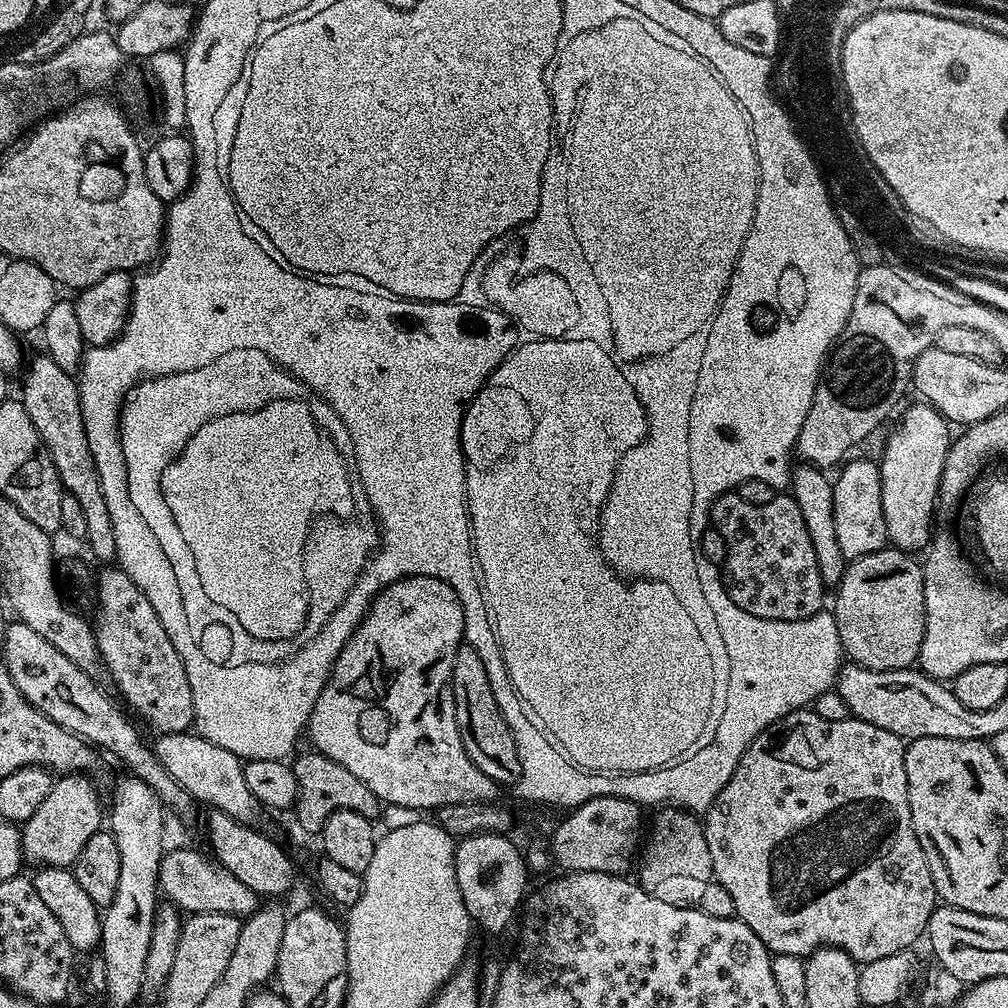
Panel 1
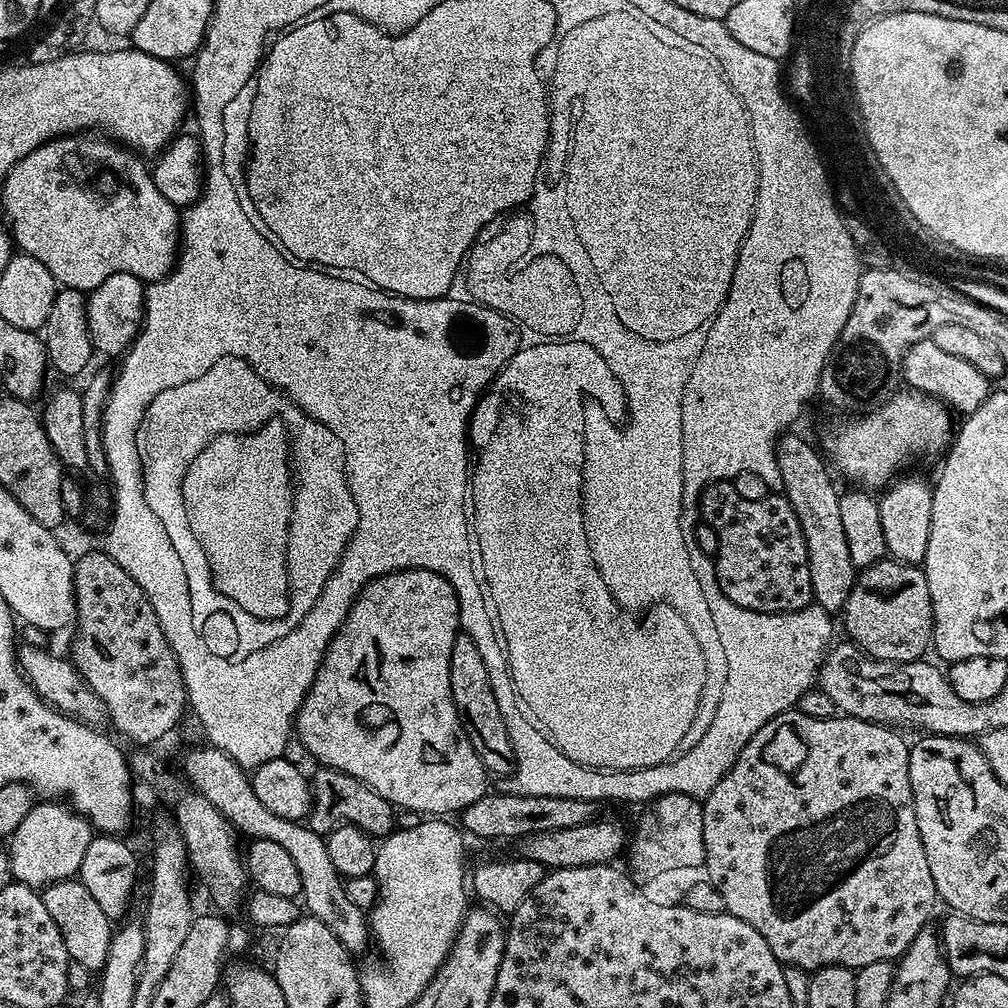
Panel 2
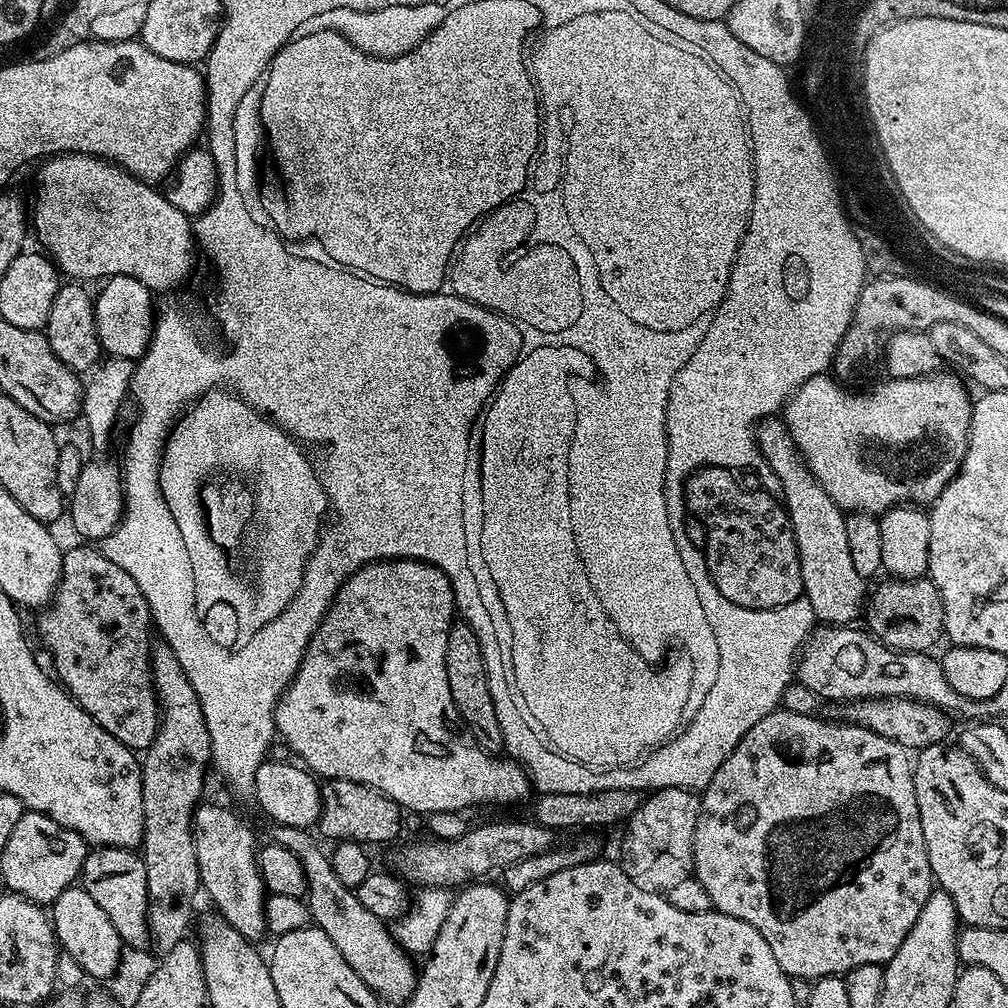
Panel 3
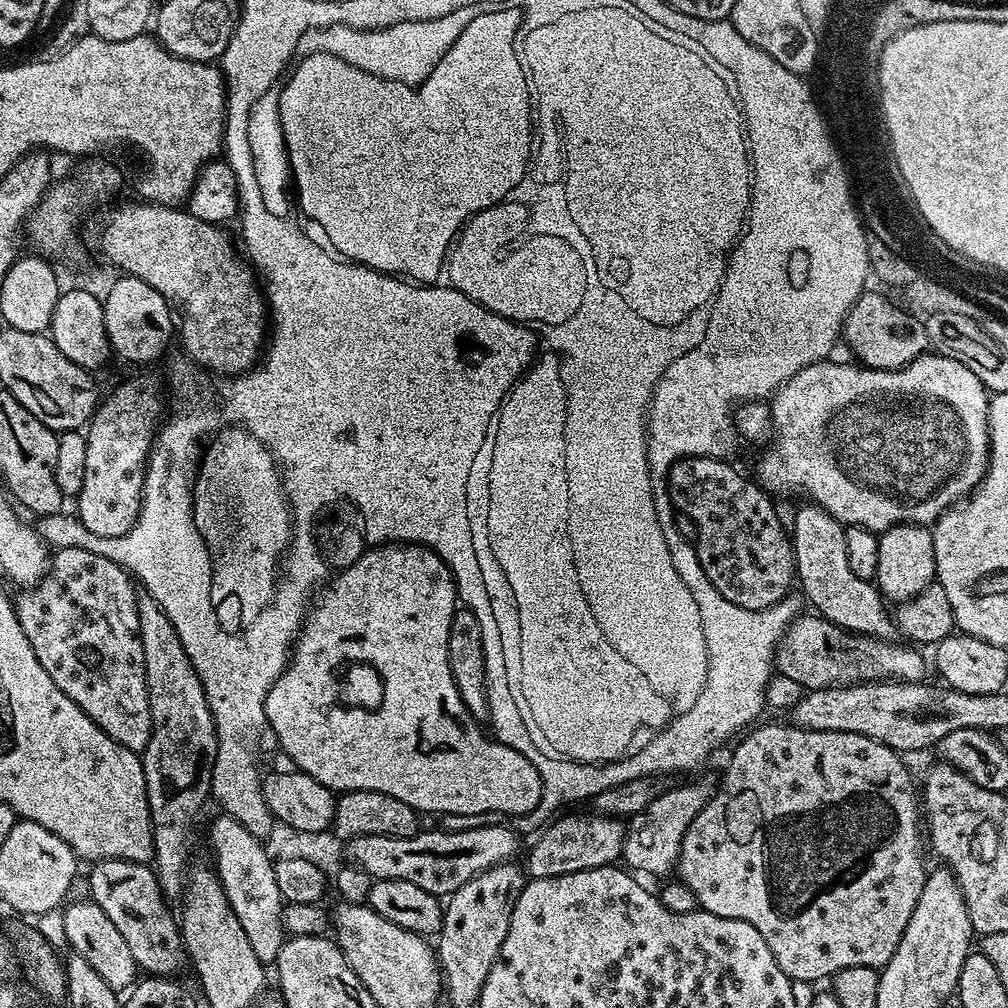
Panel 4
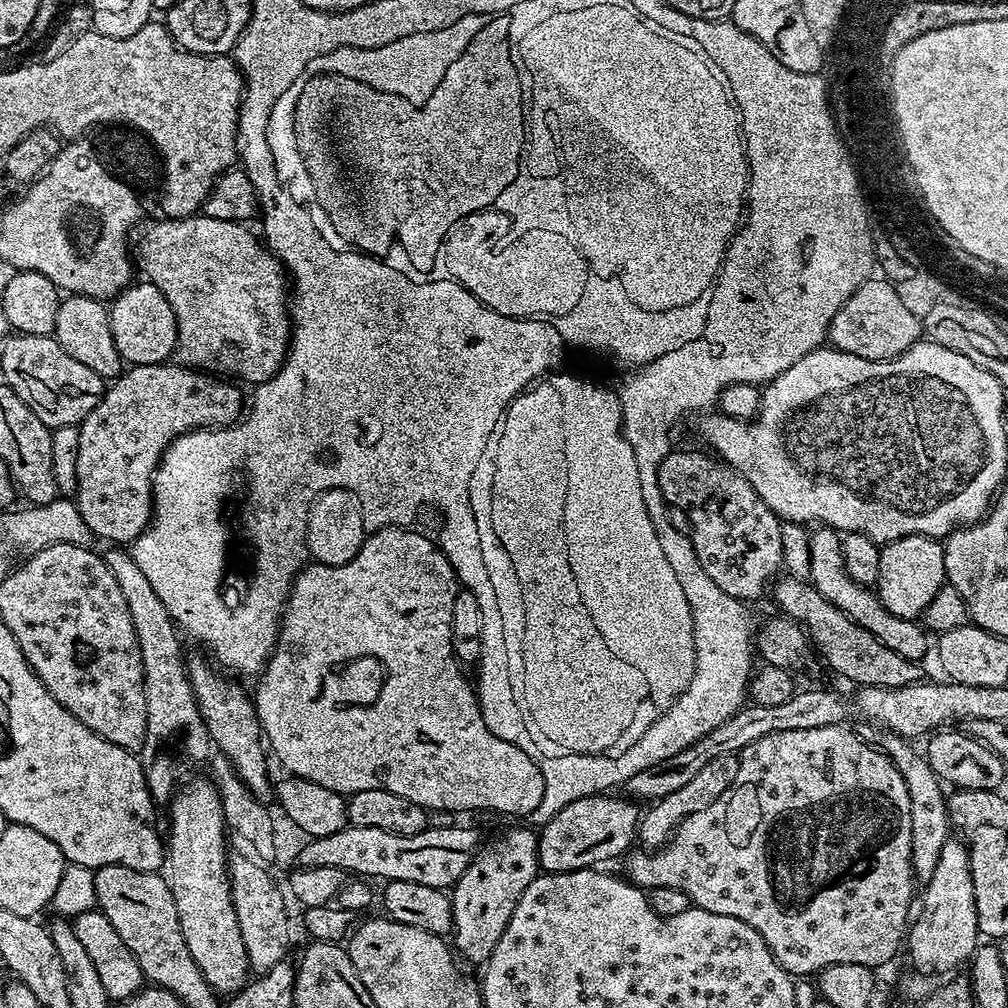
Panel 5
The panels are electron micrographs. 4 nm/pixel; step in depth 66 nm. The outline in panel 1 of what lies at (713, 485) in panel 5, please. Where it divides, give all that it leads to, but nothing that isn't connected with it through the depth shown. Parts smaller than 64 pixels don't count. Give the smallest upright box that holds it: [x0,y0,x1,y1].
[710,491,826,622]

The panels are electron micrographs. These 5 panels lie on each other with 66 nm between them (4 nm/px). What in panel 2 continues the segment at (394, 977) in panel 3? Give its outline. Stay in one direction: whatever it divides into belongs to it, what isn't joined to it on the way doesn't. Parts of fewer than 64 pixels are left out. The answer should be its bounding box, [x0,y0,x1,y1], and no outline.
[183,746,370,954]

